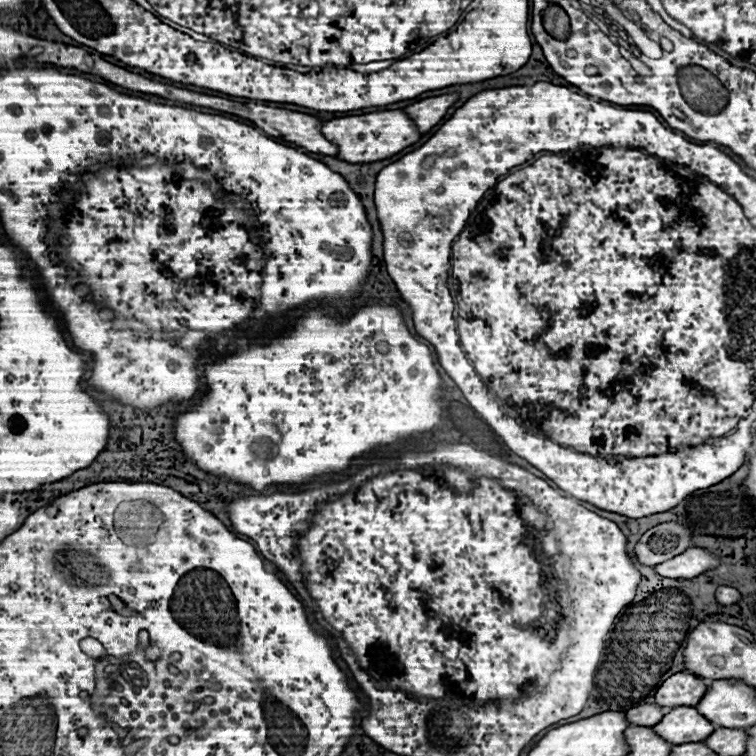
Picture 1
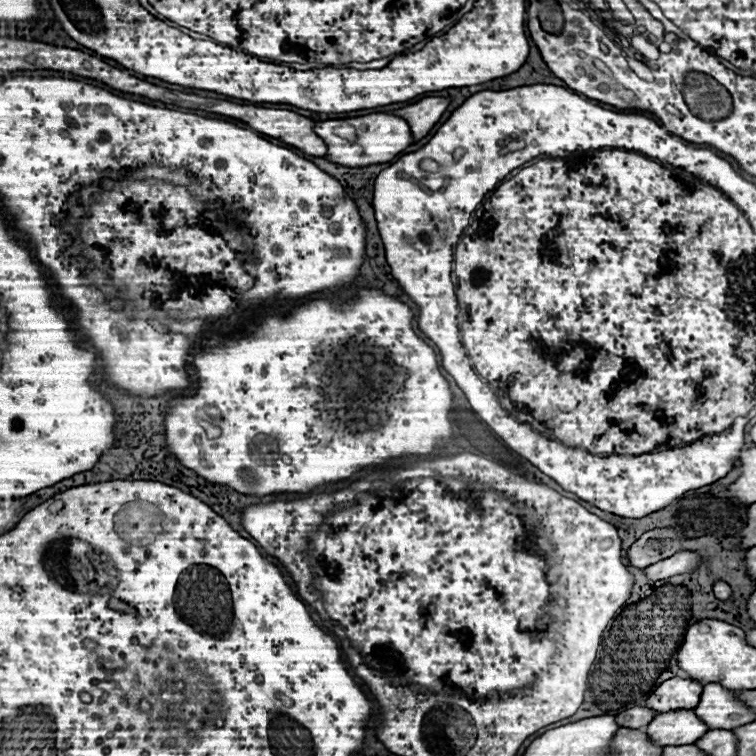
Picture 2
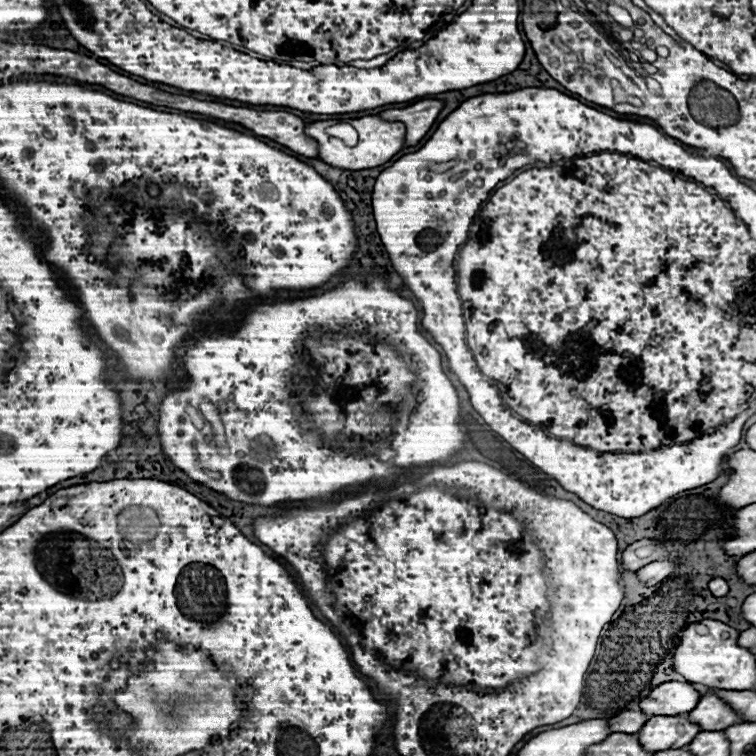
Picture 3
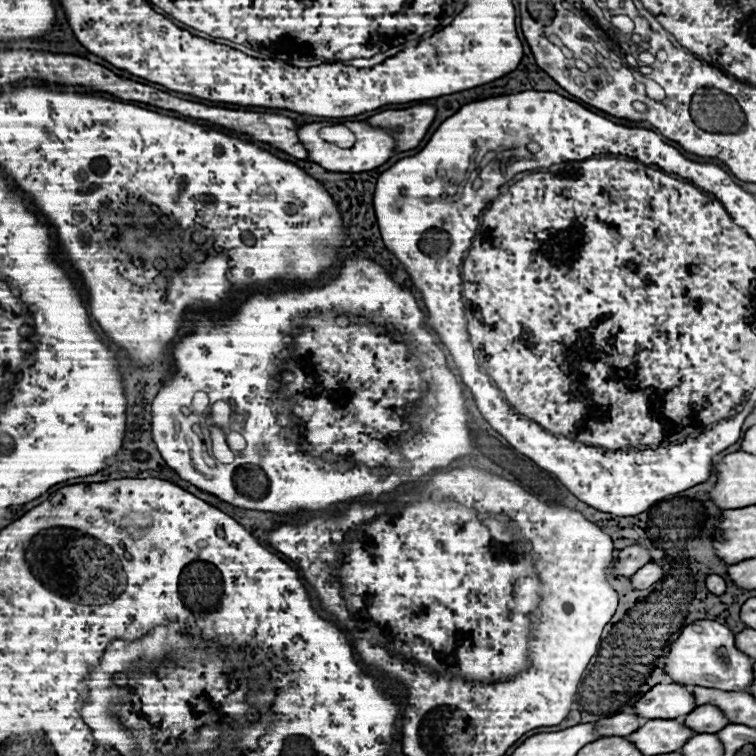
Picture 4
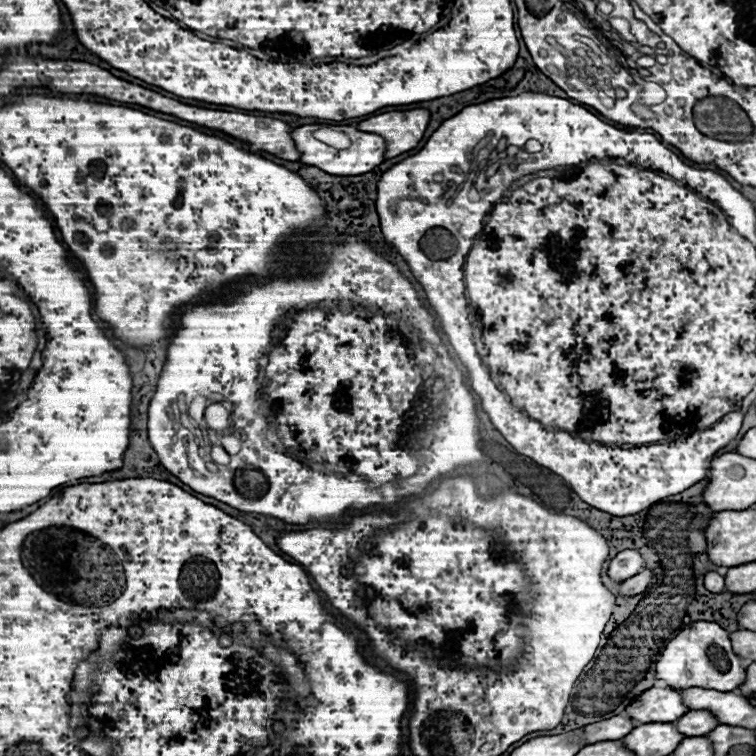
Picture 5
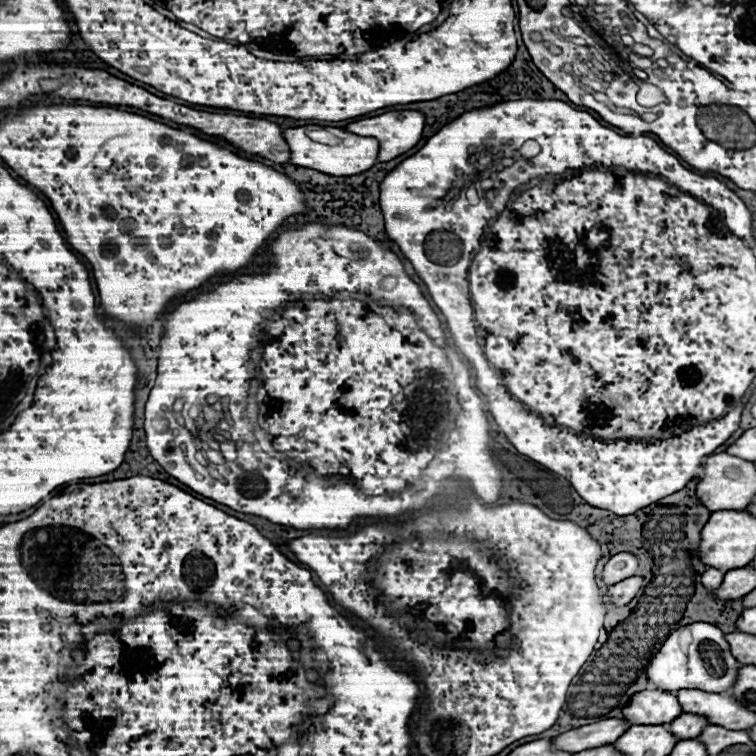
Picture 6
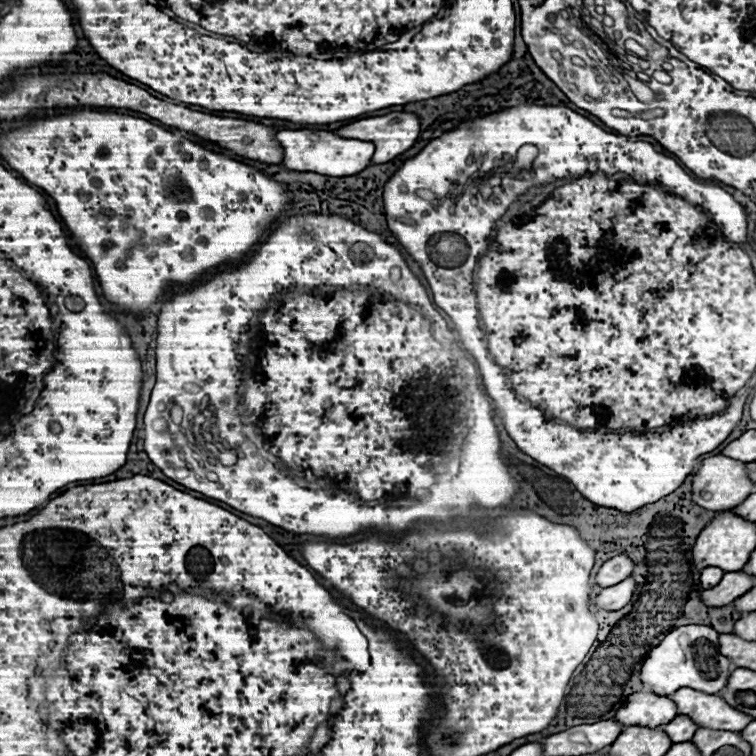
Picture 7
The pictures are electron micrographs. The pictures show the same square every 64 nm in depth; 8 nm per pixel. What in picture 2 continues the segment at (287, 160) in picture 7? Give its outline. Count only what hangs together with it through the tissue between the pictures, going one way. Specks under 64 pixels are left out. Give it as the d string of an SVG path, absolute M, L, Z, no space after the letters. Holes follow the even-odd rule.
M378 112L378 114L366 114L366 116L358 116L358 118L346 118L346 120L326 120L326 122L318 122L314 126L314 132L324 140L324 144L328 146L328 154L326 158L334 164L340 166L370 166L370 164L384 164L390 162L396 154L400 154L404 148L408 148L414 140L410 136L410 126L406 120L386 114L386 112ZM340 124L350 124L356 128L358 140L356 144L350 144L348 140L332 134L332 130Z

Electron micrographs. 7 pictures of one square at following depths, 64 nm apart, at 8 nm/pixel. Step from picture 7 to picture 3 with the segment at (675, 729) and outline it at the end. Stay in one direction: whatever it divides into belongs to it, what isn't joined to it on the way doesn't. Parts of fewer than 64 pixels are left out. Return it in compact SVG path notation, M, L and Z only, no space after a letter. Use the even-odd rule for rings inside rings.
M714 694L700 698L698 706L688 714L688 718L692 724L702 726L700 730L724 730L734 722L742 722L738 720L738 714L734 714L734 710Z

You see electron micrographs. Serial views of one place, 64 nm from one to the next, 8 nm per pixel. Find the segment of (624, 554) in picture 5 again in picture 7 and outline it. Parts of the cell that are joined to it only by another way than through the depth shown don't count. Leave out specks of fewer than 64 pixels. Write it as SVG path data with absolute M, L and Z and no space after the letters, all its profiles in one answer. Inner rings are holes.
M614 556L614 558L606 560L600 566L600 570L596 574L596 584L600 588L610 588L610 586L626 580L632 574L632 568L634 568L634 564L632 564L630 558L626 558L626 556Z

